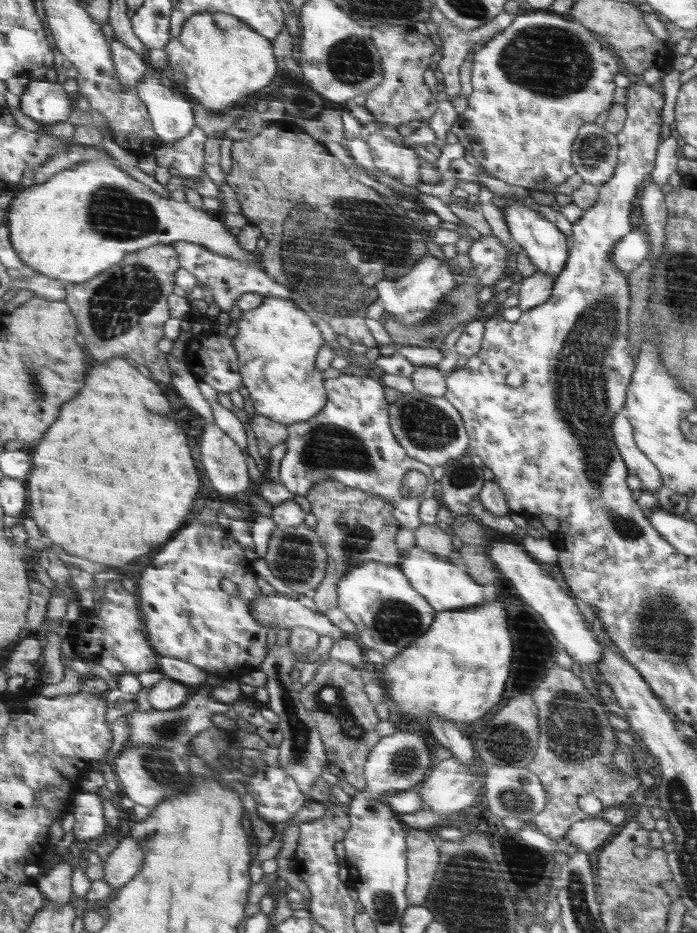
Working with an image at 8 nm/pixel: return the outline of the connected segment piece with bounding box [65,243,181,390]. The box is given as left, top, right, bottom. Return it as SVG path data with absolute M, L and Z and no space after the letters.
M173 243L157 244L142 251L133 252L120 264L104 271L102 276L98 275L82 284L67 284L68 296L65 301L71 304L79 320L81 334L86 338L92 361L106 362L115 356L132 358L137 364L146 366L154 379L176 390L173 372L169 365L169 355L158 349L158 342L165 337L164 326L173 317L170 296L174 294L176 272L180 270L180 267L179 252Z

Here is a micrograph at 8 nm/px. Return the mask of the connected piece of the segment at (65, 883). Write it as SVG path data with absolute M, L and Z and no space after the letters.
M60 861L48 874L37 879L37 886L45 894L47 901L54 905L70 905L74 895L74 866L68 861Z

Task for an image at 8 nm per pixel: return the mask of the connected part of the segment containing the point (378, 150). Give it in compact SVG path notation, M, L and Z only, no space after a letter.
M372 131L363 135L363 138L367 142L374 164L378 169L391 177L400 179L403 184L416 185L420 178L418 168L421 163L416 152L402 145L396 146L396 143L390 142L390 139L386 140L384 135Z

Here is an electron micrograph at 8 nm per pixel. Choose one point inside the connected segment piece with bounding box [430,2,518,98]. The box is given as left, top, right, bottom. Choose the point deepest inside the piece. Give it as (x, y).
(456, 44)

